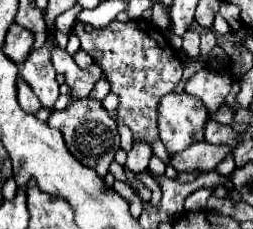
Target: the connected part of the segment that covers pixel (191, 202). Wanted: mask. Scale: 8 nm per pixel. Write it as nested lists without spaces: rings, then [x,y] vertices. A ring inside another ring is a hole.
[[[201,187],[197,189],[195,193],[191,193],[187,199],[185,199],[185,209],[187,211],[201,211],[207,207],[207,199],[211,197],[213,193],[213,187]]]

